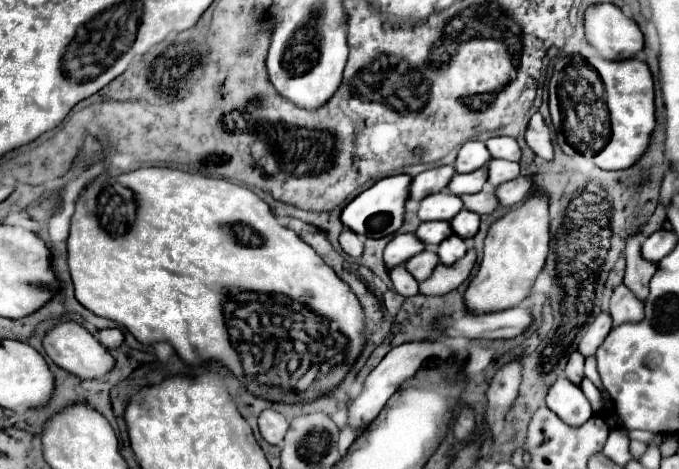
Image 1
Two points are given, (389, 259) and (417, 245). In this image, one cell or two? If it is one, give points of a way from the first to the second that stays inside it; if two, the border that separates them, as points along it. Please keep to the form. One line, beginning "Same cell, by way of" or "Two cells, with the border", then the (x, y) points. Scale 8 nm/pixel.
Same cell, by way of (400, 248)

